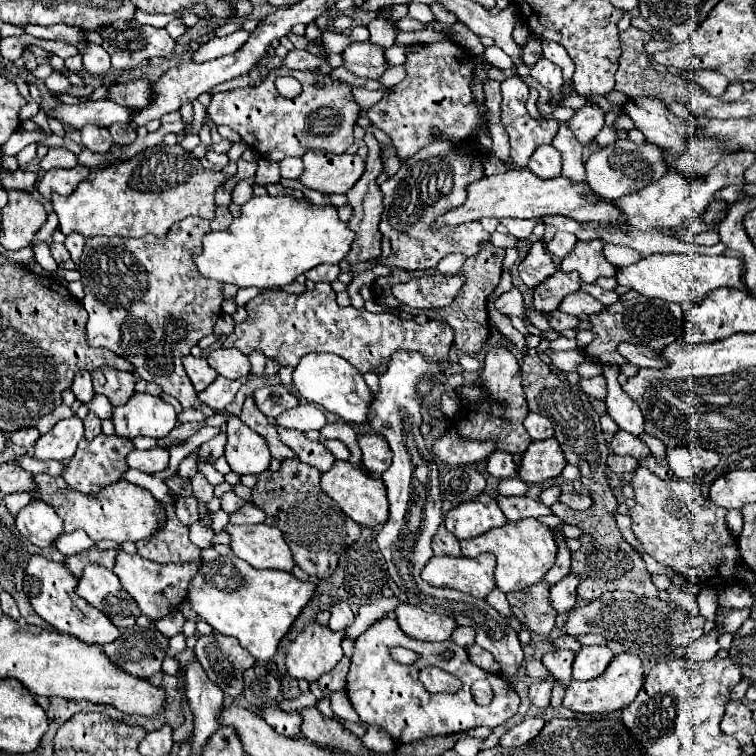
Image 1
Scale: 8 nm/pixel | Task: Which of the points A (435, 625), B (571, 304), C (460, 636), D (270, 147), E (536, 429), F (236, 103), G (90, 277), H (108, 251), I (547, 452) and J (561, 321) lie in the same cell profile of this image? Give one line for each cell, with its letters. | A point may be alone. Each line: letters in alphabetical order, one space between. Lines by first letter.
A
B
C
D F
E
G H
I
J

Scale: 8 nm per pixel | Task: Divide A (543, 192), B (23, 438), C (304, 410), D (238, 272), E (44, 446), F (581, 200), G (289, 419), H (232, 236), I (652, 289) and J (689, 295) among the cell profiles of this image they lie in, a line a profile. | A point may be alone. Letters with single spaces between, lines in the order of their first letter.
A F
B
C G
D H
E
I J

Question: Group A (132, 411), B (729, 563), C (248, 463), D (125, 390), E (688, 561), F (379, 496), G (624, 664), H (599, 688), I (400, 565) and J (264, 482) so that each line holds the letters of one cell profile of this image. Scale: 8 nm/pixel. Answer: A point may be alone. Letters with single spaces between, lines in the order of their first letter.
A
B E
C
D
F
G H
I
J

